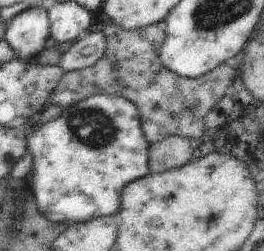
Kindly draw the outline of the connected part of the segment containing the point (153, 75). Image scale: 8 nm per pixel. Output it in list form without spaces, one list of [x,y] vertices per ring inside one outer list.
[[[110,21],[101,30],[109,40],[109,50],[89,68],[66,71],[49,98],[51,104],[66,109],[96,94],[123,96],[138,106],[142,131],[149,144],[173,135],[201,138],[207,114],[225,96],[225,90],[237,76],[237,62],[225,62],[194,79],[182,77],[161,62],[160,50],[166,32],[159,26],[149,25],[144,29],[125,31]]]

